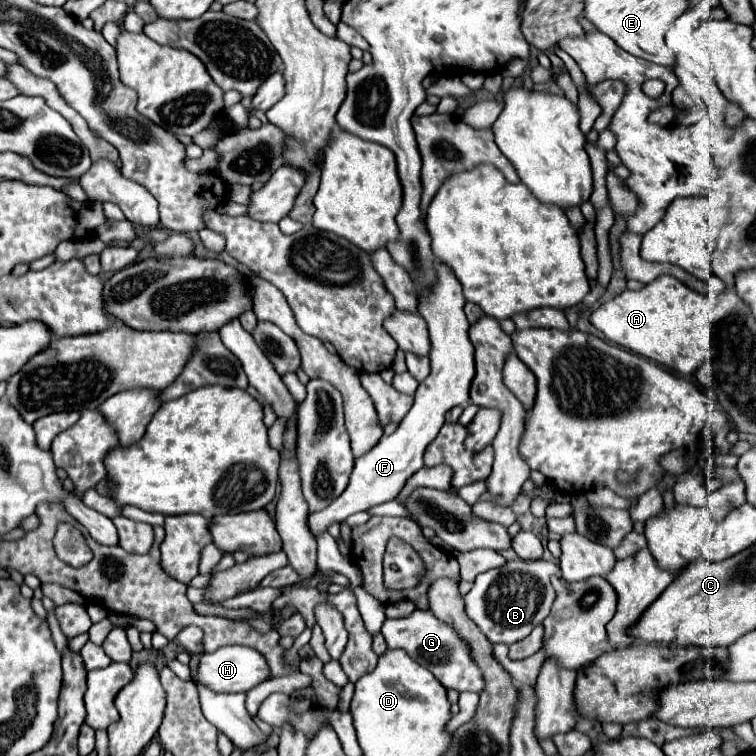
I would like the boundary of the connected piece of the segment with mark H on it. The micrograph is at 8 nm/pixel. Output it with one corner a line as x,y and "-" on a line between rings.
224,646
212,654
202,654
200,666
196,670
196,682
216,692
248,692
266,678
268,678
268,664
264,656
248,646

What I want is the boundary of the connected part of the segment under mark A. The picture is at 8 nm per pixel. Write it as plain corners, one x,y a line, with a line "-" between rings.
660,276
654,282
646,284
642,290
624,290
622,294
610,298
590,314
590,324
598,328
606,340
624,346
640,356
646,356
654,362
660,362
683,376
693,375
704,362
712,358
712,324
710,324
710,302
704,294
690,290
674,276

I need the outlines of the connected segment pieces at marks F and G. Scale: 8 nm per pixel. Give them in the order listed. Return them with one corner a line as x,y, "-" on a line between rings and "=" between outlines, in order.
438,264
436,270
438,270
438,282
432,286
432,296
424,298
424,302
418,304
418,312
424,316
430,330
432,372
424,382
420,382
414,396
414,406
404,416
398,430
390,436
382,436
380,442
372,446
372,450
356,458
354,470
350,474
350,484
346,486
346,490
336,500
332,500
324,510
312,512
308,516
308,526
314,536
320,536
332,524
340,524
350,514
394,500
404,488
406,480
424,466
422,454
426,446
440,432
444,424
444,414
452,410
454,406
460,406
460,404
466,406
470,402
468,388
474,378
474,346
468,338
470,326
464,314
466,300
462,296
460,282
454,278
452,270
442,264
=
414,610
406,618
394,618
386,620
382,626
382,634
386,638
388,648
400,648
406,650
408,656
412,656
418,664
428,668
434,678
446,688
446,690
458,690
458,692
480,692
484,688
484,678
480,668
472,662
468,646
460,640
458,632
440,622
430,610

